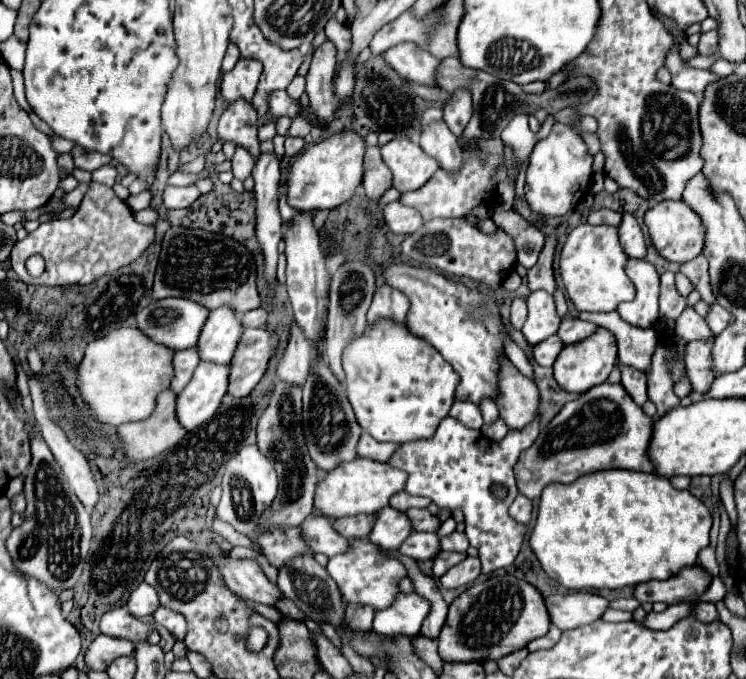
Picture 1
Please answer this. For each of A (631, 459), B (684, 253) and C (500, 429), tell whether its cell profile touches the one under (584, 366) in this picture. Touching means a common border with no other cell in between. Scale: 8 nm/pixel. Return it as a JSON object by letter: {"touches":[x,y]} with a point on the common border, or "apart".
{"A":{"touches":[592,387]},"B":"apart","C":"apart"}

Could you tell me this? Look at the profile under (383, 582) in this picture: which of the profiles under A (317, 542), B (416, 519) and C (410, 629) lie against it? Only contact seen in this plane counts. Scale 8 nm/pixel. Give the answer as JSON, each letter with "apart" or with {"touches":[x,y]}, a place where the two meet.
{"A":{"touches":[342,552]},"B":"apart","C":{"touches":[391,605]}}

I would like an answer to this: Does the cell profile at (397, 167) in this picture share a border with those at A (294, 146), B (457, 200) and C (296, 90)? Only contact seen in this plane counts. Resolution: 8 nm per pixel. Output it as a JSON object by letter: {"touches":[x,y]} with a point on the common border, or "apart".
{"A":"apart","B":{"touches":[421,185]},"C":"apart"}

